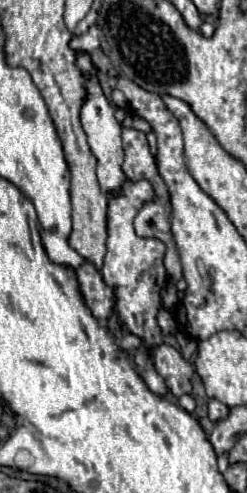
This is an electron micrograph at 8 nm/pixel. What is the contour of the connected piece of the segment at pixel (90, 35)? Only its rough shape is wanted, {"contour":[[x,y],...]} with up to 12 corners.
{"contour":[[90,27],[86,35],[74,37],[74,50],[96,51],[100,47],[100,29]]}

